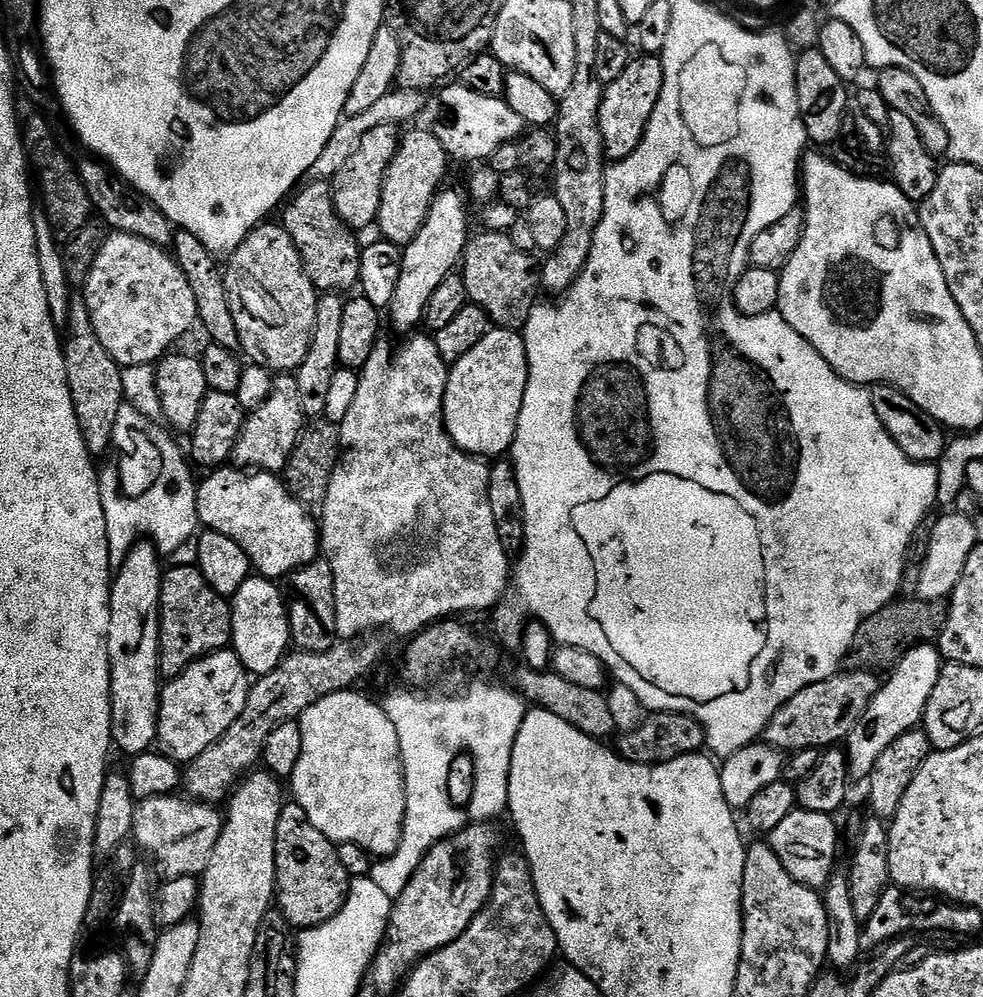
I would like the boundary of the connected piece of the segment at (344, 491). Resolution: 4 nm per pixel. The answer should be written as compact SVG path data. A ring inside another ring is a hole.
M423 335L408 338L413 340L406 341L396 353L384 348L385 346L376 347L374 354L370 354L370 362L366 362L366 366L359 369L358 395L354 398L346 418L338 426L343 452L340 463L336 465L330 478L330 490L326 494L322 509L324 517L319 517L318 531L323 555L330 562L330 570L334 570L336 634L340 640L352 640L355 636L372 634L377 630L411 638L417 632L424 631L429 624L435 624L453 614L460 614L456 612L484 612L487 608L494 607L503 598L504 591L509 591L510 588L510 554L502 546L502 538L498 538L494 510L490 510L489 465L483 459L464 452L450 438L444 425L444 395L450 366L442 358L442 354L438 354L435 339L431 335Z

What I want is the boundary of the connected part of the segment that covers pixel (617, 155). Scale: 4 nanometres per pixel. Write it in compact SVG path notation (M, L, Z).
M640 54L629 59L626 70L614 82L606 85L602 106L598 114L598 122L602 130L604 155L609 161L624 160L642 142L648 129L650 118L654 114L654 106L658 106L658 98L664 85L664 61L656 54Z

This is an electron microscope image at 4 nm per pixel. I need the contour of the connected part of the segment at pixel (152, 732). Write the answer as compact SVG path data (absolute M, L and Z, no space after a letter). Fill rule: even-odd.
M137 542L126 562L115 573L110 594L110 630L108 631L108 660L112 663L112 742L128 758L140 756L157 743L156 731L160 717L160 568L161 553L151 542Z

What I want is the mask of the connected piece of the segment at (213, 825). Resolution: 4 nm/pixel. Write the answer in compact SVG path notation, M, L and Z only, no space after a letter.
M180 794L155 796L139 801L132 827L135 843L141 849L144 847L150 855L156 856L157 862L164 864L169 877L203 877L214 854L214 846L218 846L218 838L223 832L224 816L219 807L197 802Z

